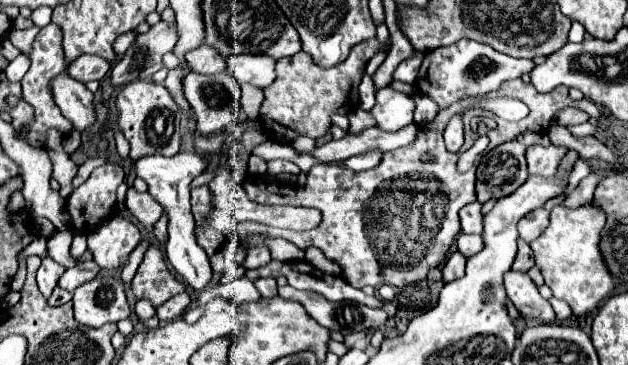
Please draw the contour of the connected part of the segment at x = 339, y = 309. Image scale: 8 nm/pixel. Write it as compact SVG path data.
M281 286L279 296L303 304L309 316L315 318L321 326L341 332L343 336L361 332L365 328L375 330L387 320L385 310L369 308L355 302L331 302L325 296L319 296L315 292L303 292L291 286Z

